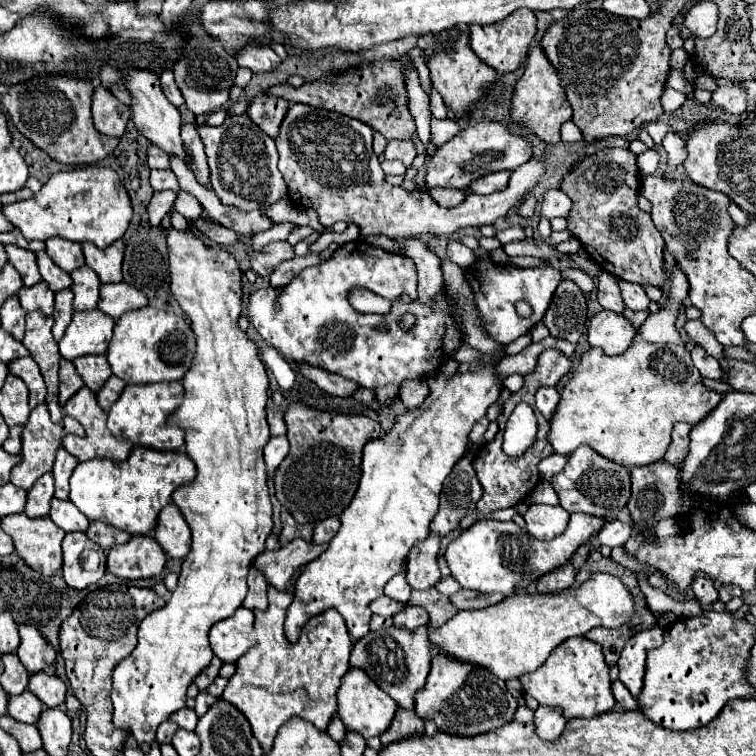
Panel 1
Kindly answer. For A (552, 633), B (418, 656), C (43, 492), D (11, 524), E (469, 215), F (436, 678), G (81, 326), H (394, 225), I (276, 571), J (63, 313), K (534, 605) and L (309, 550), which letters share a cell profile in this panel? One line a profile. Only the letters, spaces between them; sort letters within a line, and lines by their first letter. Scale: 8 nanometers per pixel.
A K
B
C
D
E H
F
G
I L
J

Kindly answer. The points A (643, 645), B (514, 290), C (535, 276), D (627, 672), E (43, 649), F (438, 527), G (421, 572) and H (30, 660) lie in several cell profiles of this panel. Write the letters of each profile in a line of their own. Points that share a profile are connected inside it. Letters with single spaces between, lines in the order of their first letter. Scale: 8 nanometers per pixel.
A D
B C
E H
F
G

